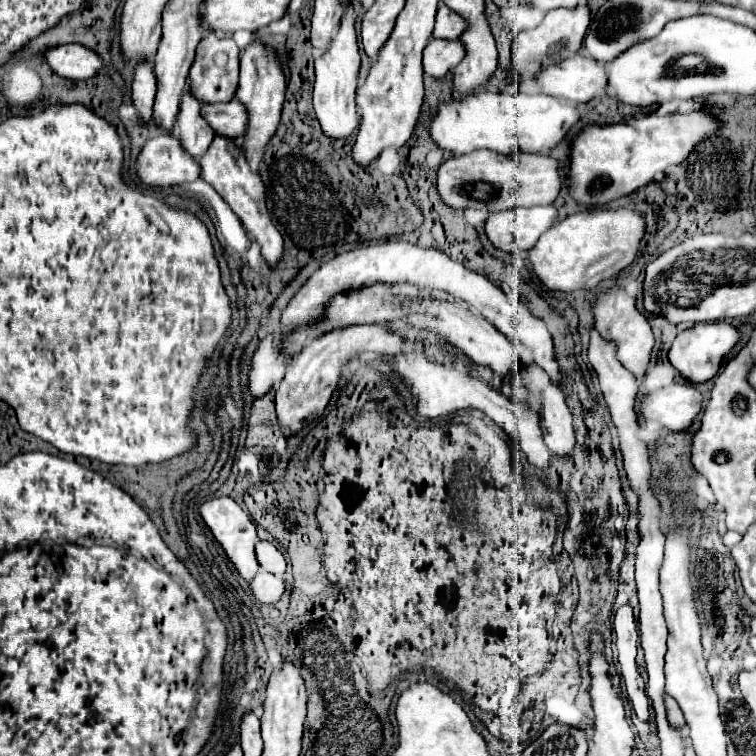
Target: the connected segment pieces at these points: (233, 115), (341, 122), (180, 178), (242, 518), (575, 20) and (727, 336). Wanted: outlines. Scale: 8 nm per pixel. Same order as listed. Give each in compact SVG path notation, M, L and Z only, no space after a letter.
M237 101L229 103L209 103L201 107L201 117L207 121L207 125L213 129L213 133L219 133L221 137L233 141L239 139L245 133L247 115Z
M355 7L347 9L349 15L343 17L337 35L333 37L329 49L315 59L315 91L313 91L313 109L321 123L321 131L329 139L345 139L357 127L357 109L355 109L355 89L359 75L359 49L355 37Z
M175 135L149 139L137 157L137 177L151 187L171 187L199 177L199 163L189 157Z
M213 497L205 503L201 503L199 507L199 515L201 519L205 521L205 525L209 527L209 531L213 533L215 541L223 547L225 555L229 557L229 561L233 563L233 567L237 569L237 573L249 581L255 577L259 565L257 565L257 559L253 557L255 553L255 543L259 541L257 533L255 533L255 523L251 521L251 517L247 515L247 511L243 511L231 497Z
M579 3L573 9L553 9L553 11L549 11L545 15L545 19L541 21L541 25L517 35L515 45L513 45L513 57L511 57L513 67L519 73L535 75L541 69L545 69L543 59L545 59L545 63L551 63L551 61L561 61L561 59L577 53L579 47L581 47L581 41L587 33L589 23L591 23L591 9L589 9L587 3Z
M717 321L717 323L697 323L695 327L685 329L685 331L681 331L675 337L667 357L669 357L671 365L679 371L679 375L685 381L697 385L697 383L709 381L717 373L723 357L733 349L733 345L737 341L739 341L739 331L735 327L731 327L729 323L723 323L723 321Z

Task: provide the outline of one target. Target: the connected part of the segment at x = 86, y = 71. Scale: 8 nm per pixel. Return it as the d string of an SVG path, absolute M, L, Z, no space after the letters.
M57 45L43 51L45 63L63 79L89 79L103 69L101 59L83 45Z

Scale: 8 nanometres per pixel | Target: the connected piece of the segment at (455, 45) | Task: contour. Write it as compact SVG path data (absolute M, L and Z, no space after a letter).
M433 39L423 49L423 71L431 77L443 77L463 57L463 45L459 41Z

